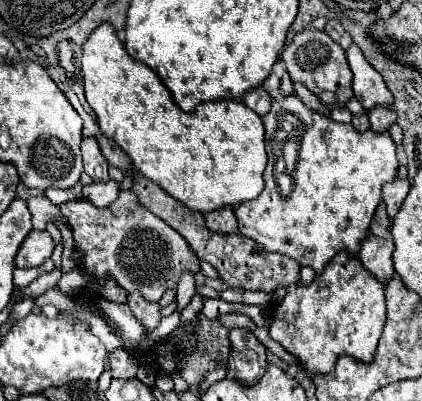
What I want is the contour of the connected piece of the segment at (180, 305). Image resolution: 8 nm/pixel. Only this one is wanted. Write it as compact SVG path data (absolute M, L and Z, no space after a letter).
M183 273L181 281L179 281L179 287L177 287L177 307L175 307L175 311L181 313L191 303L193 295L195 295L193 275L191 273Z

